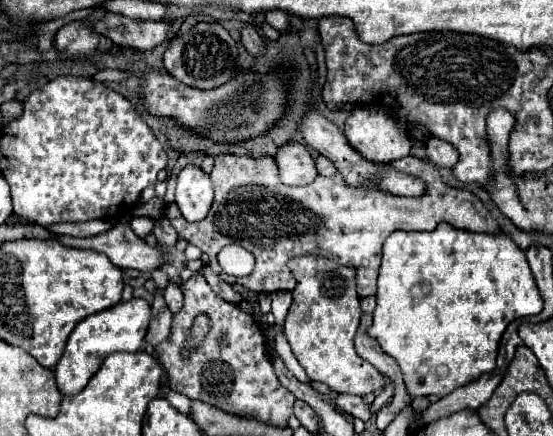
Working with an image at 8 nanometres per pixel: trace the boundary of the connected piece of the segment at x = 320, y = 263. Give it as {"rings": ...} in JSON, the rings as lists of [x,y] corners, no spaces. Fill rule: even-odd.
{"rings":[[[318,254],[296,256],[288,262],[288,268],[298,282],[292,290],[292,306],[284,324],[268,326],[266,336],[270,340],[274,340],[278,334],[286,336],[308,378],[326,384],[334,392],[364,396],[380,390],[386,384],[384,376],[372,364],[362,360],[354,350],[354,334],[362,316],[354,268],[336,264]]]}

